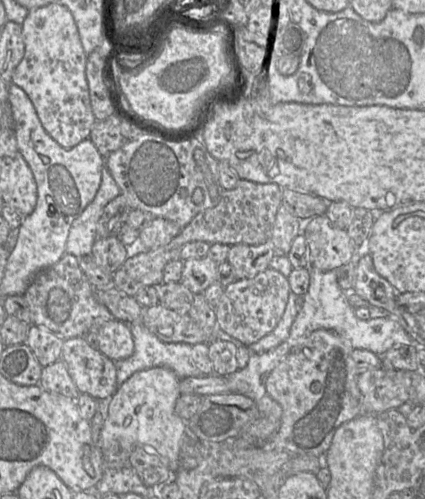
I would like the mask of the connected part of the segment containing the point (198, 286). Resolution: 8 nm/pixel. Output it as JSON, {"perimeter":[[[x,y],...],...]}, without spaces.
{"perimeter":[[[208,256],[189,258],[184,261],[181,282],[192,293],[203,293],[210,285],[217,281],[218,263]]]}

